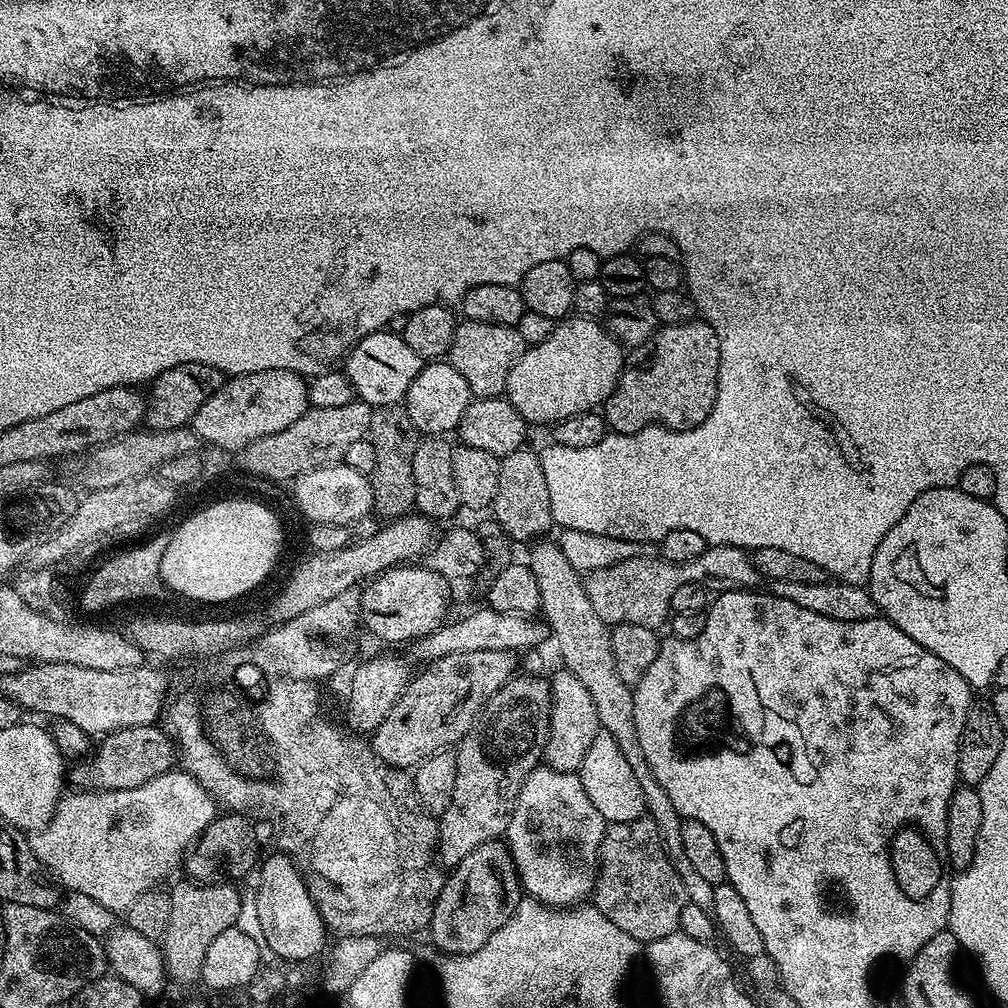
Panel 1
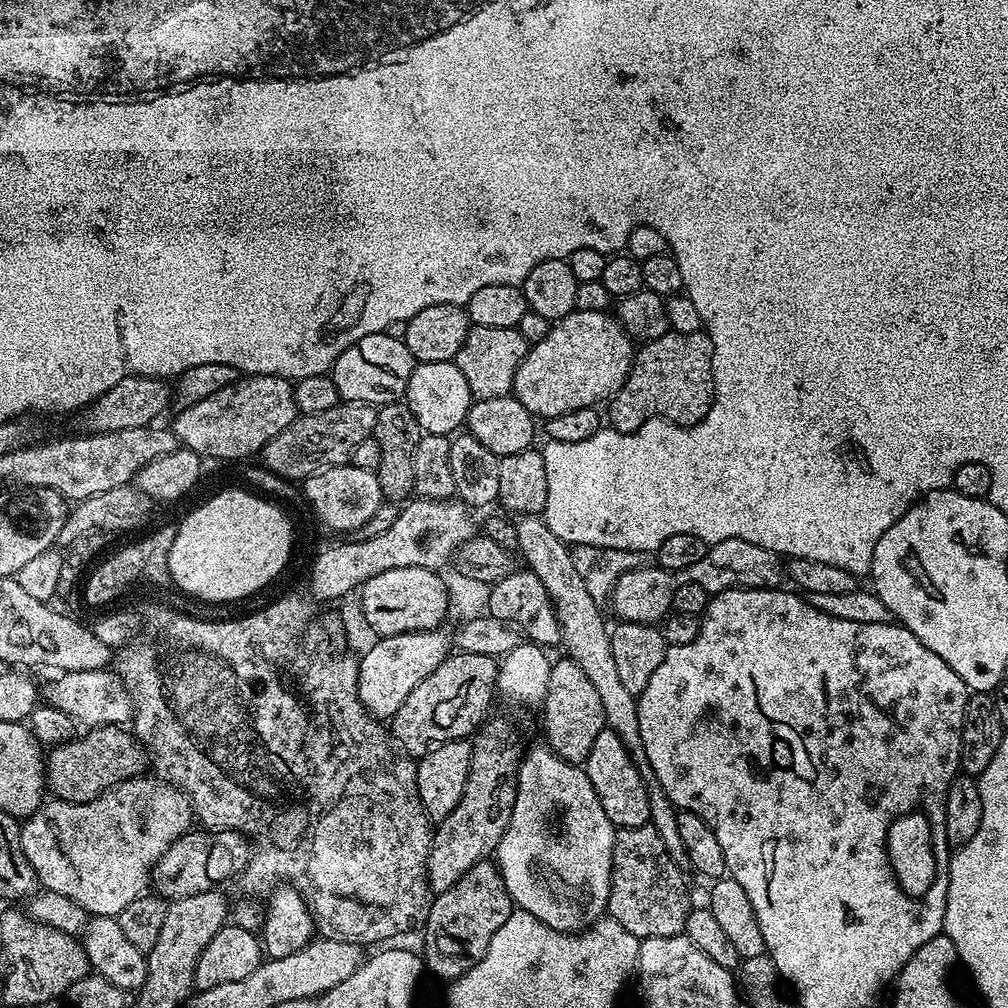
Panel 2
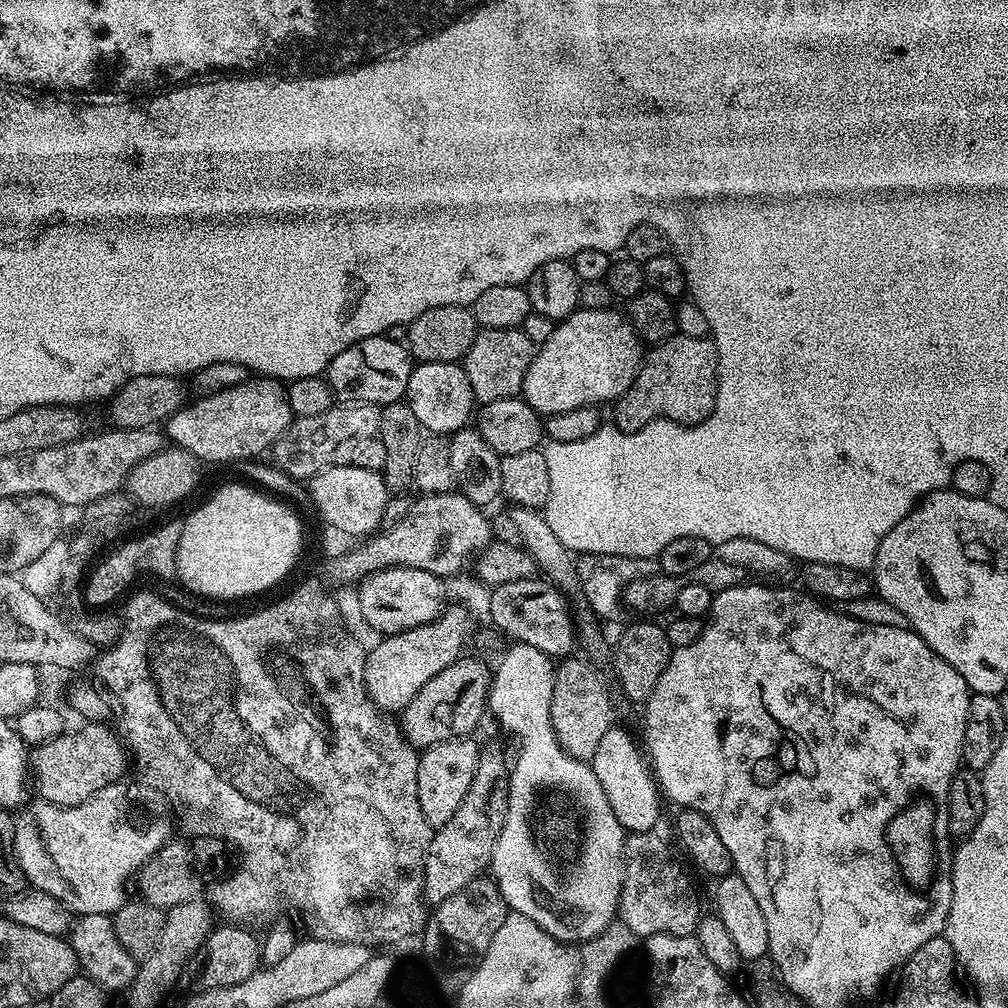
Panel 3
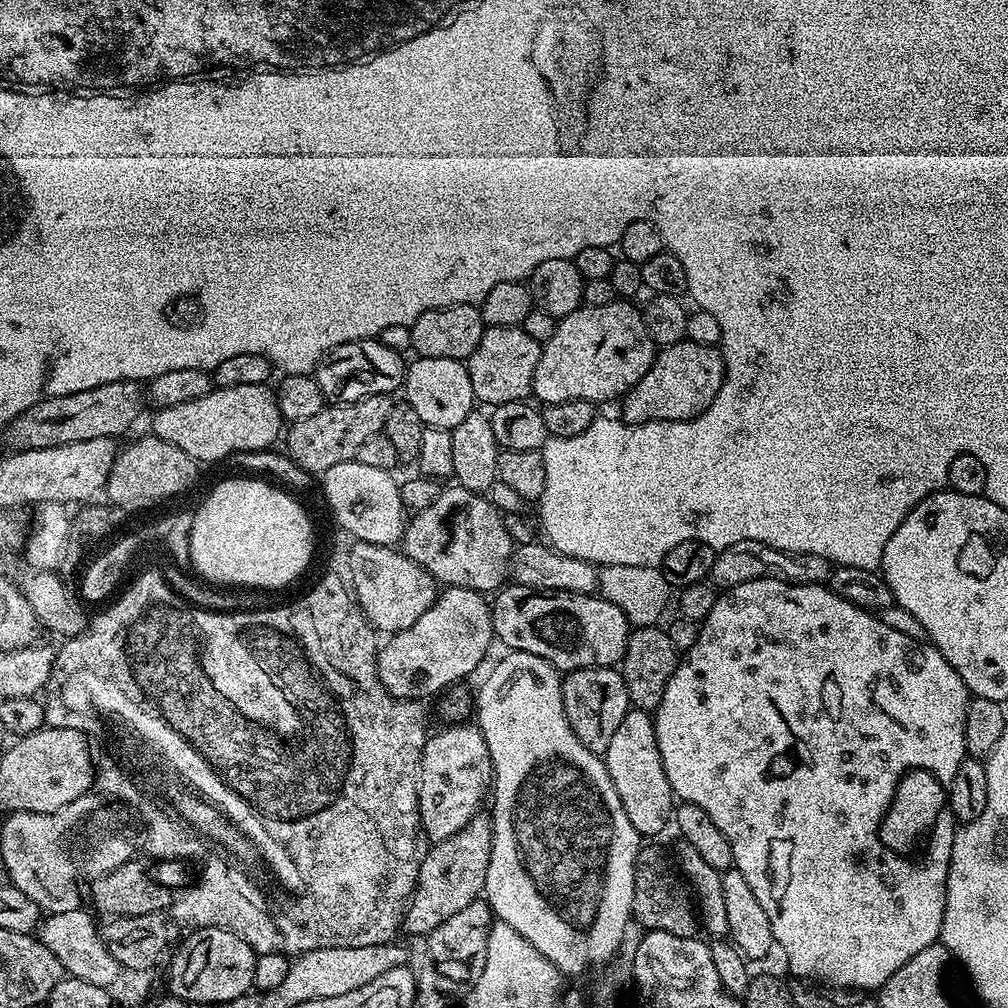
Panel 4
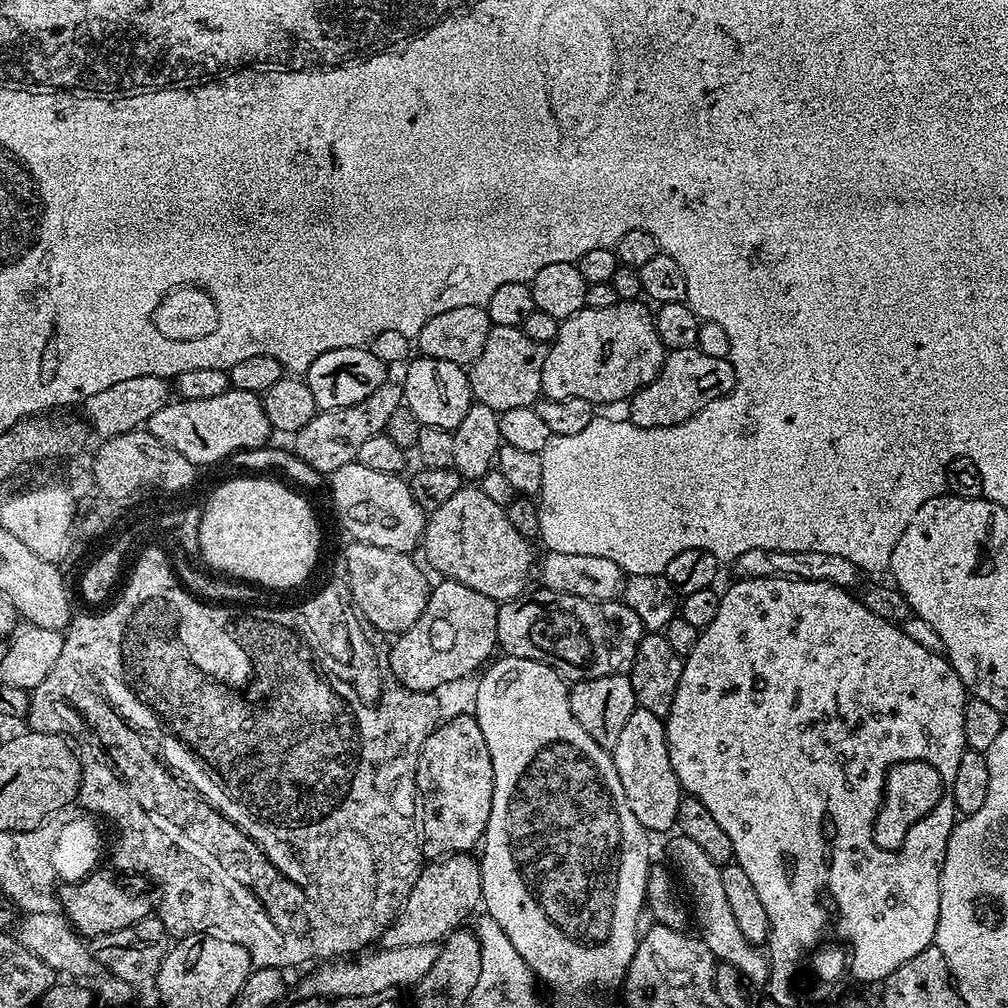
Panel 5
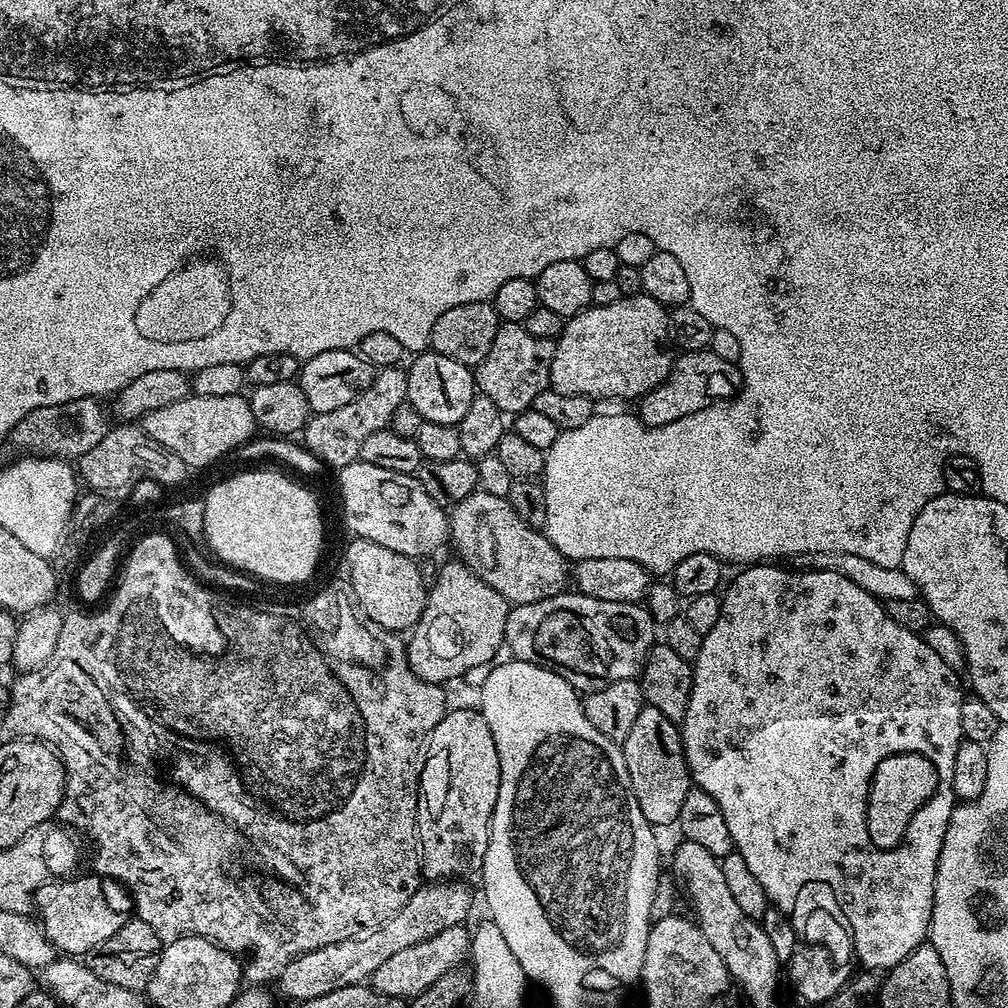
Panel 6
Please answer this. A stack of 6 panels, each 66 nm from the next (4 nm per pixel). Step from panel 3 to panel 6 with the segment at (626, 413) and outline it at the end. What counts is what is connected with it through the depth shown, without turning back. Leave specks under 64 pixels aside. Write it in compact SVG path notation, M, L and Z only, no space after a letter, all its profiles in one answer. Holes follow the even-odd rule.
M710 350L702 352L684 352L675 357L670 374L654 390L650 390L646 395L639 397L638 415L645 428L661 428L670 422L678 422L678 418L686 418L698 410L706 410L712 404L727 402L732 399L740 390L742 381L740 379L740 369L736 364L726 362L726 358L718 358Z

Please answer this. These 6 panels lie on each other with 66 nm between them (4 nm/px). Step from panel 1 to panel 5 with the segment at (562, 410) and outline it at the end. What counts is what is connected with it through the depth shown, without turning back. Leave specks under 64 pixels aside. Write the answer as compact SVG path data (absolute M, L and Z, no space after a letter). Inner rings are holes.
M622 300L606 310L585 306L560 321L555 340L546 348L541 393L549 400L586 398L600 406L627 401L646 387L660 373L666 355L647 306L640 300Z

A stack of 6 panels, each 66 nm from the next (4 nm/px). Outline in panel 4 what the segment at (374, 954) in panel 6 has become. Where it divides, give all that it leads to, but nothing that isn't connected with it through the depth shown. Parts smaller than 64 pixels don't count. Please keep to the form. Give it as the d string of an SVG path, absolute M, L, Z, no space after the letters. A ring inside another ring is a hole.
M476 815L458 834L435 841L432 849L423 853L420 862L420 879L410 897L410 907L405 911L403 931L412 936L427 938L435 928L442 926L446 918L466 910L470 902L481 899L486 882L486 870L490 866L492 849L492 817Z

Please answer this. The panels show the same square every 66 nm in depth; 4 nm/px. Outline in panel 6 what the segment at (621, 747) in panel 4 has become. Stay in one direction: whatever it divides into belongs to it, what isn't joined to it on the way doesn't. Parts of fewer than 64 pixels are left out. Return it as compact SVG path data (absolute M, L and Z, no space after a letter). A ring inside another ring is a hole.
M645 704L638 718L634 718L634 726L630 726L630 734L626 734L622 747L630 786L638 798L638 806L642 806L642 814L646 814L653 826L675 825L680 818L682 801L693 787L677 721L666 718L662 710L654 710L654 706Z

